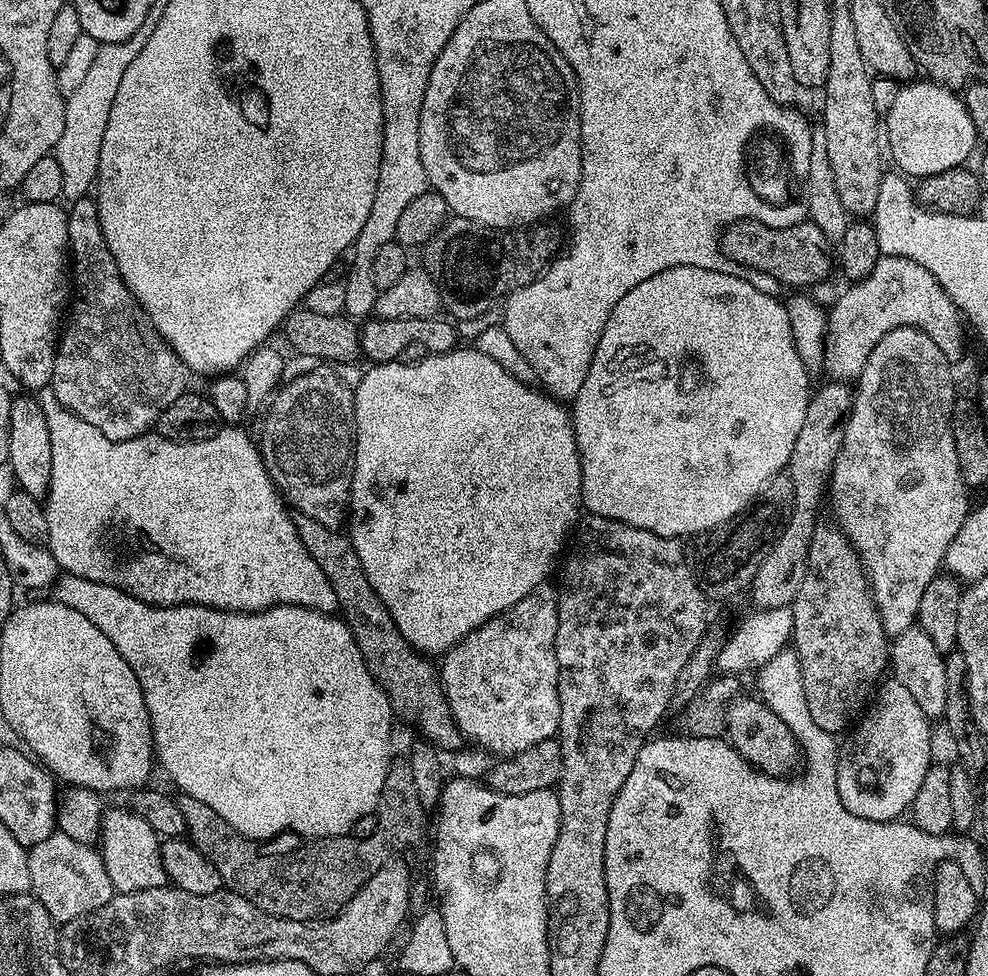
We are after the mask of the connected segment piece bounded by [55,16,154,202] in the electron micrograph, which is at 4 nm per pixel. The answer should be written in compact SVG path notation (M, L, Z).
M148 16L143 22L143 31L139 33L138 38L101 45L98 54L95 55L93 65L90 66L89 73L86 74L85 81L65 99L70 106L68 124L66 124L64 138L61 138L62 144L55 146L60 150L60 155L55 159L62 169L63 197L67 201L83 199L93 189L99 177L101 142L105 136L110 110L114 101L119 99L124 73L137 55L142 52L142 47L150 40L153 23L153 17Z

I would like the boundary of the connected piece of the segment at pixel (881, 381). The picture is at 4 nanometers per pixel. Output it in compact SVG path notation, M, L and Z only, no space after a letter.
M903 327L895 334L889 335L886 343L879 349L874 363L871 365L870 375L866 380L866 395L859 405L854 427L851 429L845 443L840 469L838 470L838 478L834 482L832 500L835 501L835 504L837 503L836 516L840 519L838 527L848 537L850 543L856 547L860 561L864 563L864 571L868 573L868 583L872 586L872 599L878 610L878 614L882 618L884 632L889 638L900 636L907 628L911 628L917 623L918 602L922 602L922 594L926 590L926 586L930 586L932 579L941 571L946 550L950 546L950 542L954 542L954 534L958 534L958 530L962 530L962 522L966 522L970 511L970 503L968 504L970 481L962 466L960 447L958 446L958 434L956 433L956 401L958 399L958 391L956 392L955 370L954 363L946 358L941 346L933 340L933 336L926 334L926 330Z

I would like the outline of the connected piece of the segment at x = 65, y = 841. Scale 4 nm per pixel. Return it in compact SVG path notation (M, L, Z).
M56 830L45 841L29 847L28 865L32 872L32 891L42 906L46 906L57 925L69 924L74 918L106 906L114 895L110 874L106 874L99 851L91 844L70 838L65 832Z

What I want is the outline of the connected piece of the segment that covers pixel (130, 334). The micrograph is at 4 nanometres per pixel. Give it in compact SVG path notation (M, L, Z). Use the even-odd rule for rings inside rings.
M97 248L82 249L80 257L76 260L76 297L73 300L71 297L70 307L66 312L66 323L63 325L62 335L58 340L50 387L52 393L58 398L58 402L62 402L62 406L66 406L78 418L90 422L90 426L94 426L105 438L108 440L129 440L147 433L155 425L157 418L163 416L166 406L170 402L174 402L174 398L178 398L189 387L187 380L189 377L186 375L185 366L178 358L176 351L161 338L158 329L152 325L150 318L144 313L144 309L140 307L140 304L134 298L134 294L126 286L126 282L120 276L118 266L111 260L107 251Z

